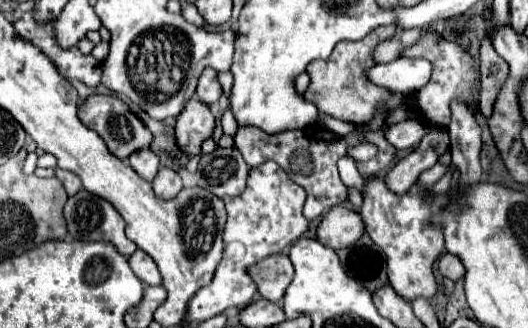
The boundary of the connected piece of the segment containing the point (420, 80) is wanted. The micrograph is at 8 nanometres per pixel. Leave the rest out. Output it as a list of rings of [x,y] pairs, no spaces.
[[[396,59],[386,65],[374,65],[368,69],[368,79],[394,93],[410,95],[424,87],[430,79],[432,65],[426,59]]]

